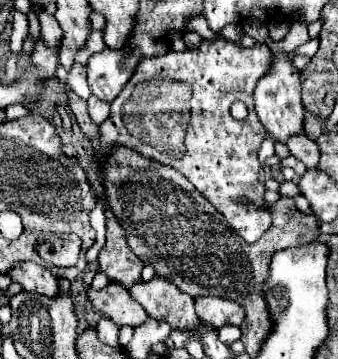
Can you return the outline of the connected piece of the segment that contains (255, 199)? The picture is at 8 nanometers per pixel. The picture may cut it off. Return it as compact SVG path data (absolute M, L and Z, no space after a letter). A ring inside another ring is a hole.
M202 40L198 48L188 48L184 52L166 52L164 56L142 58L136 66L134 76L128 80L124 90L112 102L110 118L100 124L100 148L108 150L110 146L132 148L146 158L170 164L182 172L194 188L228 220L232 228L248 242L254 244L260 236L272 226L272 212L264 200L264 184L258 180L258 150L266 138L266 130L254 112L254 88L256 82L270 70L272 50L268 44L256 44L252 48L238 46L230 40ZM242 100L248 108L244 120L234 120L230 116L230 104Z

